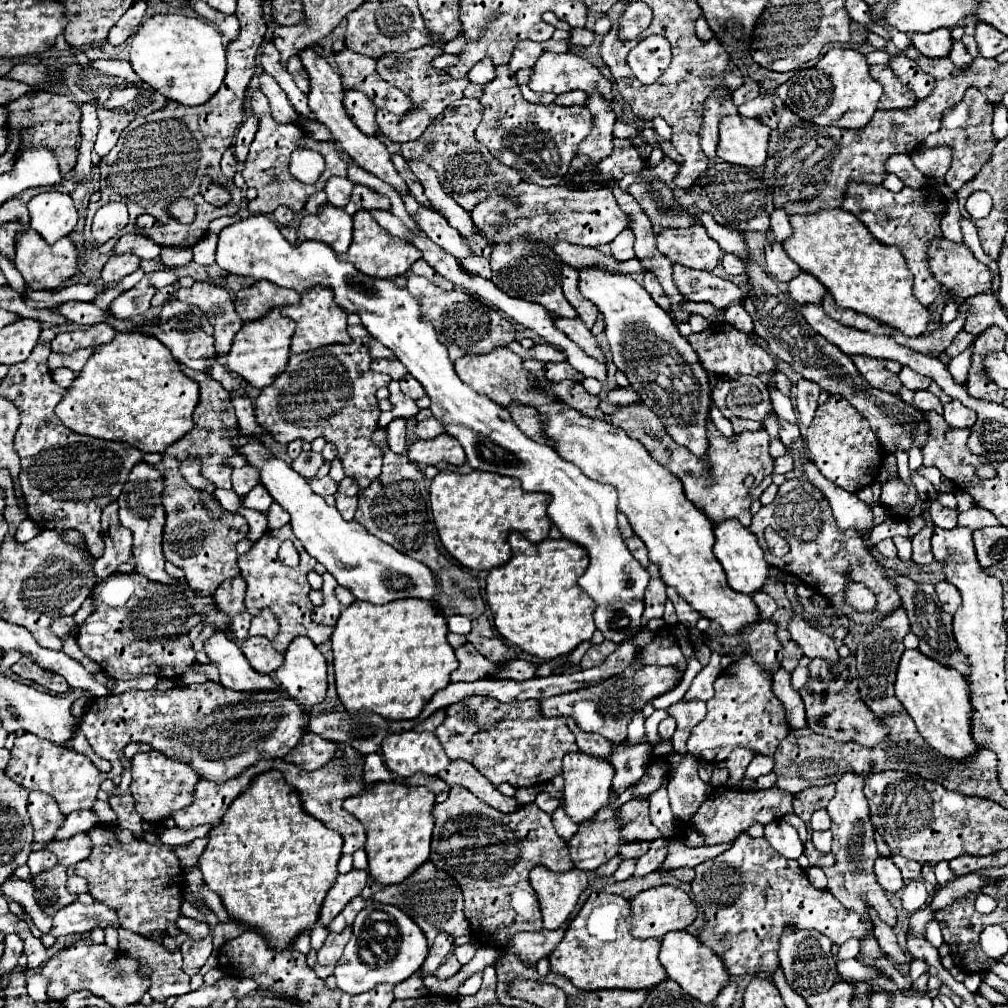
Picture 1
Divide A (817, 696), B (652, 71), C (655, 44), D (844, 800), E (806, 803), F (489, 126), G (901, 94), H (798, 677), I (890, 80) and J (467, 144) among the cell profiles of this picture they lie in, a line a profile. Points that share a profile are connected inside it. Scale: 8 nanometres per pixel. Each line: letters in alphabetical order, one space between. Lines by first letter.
A
B C
D
E
F
G I
H
J

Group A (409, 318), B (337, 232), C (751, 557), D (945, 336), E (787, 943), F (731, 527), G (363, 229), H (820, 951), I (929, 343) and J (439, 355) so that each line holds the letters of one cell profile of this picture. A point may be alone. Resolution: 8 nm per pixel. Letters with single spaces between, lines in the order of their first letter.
A J
B
C F
D I
E H
G

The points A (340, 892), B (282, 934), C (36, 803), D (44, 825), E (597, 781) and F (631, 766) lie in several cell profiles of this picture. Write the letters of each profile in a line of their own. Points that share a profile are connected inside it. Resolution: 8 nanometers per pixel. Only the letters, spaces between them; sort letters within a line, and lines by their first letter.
A
B
C D
E
F

